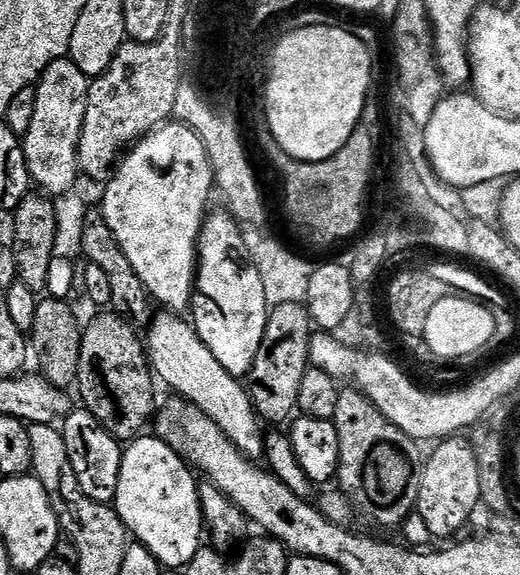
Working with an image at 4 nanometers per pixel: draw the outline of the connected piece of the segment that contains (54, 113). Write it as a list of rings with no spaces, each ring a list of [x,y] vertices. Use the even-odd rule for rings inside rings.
[[[69,57],[51,61],[37,82],[32,119],[22,144],[28,173],[47,196],[66,193],[79,177],[80,131],[88,106],[89,84],[90,79]]]

